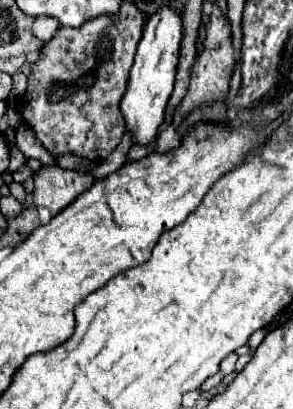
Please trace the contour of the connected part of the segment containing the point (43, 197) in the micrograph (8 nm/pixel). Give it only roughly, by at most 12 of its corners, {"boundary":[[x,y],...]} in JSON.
{"boundary":[[42,167],[34,205],[54,217],[92,183],[90,173]]}

